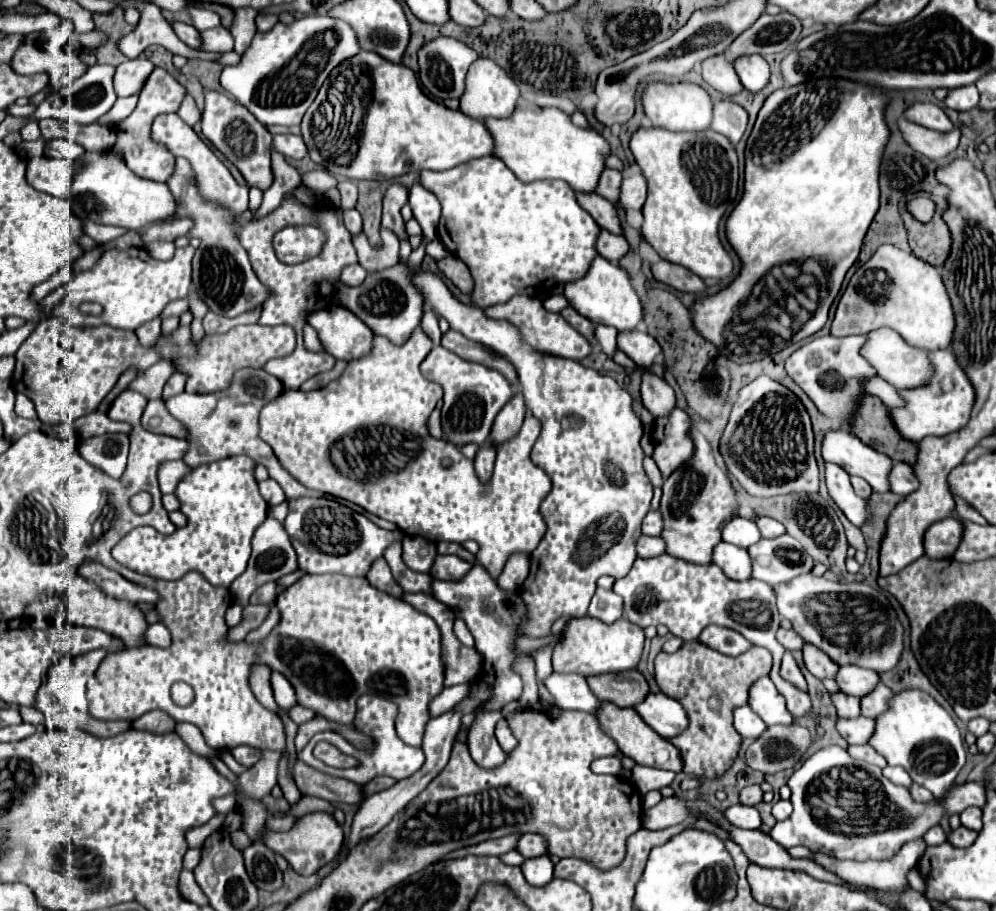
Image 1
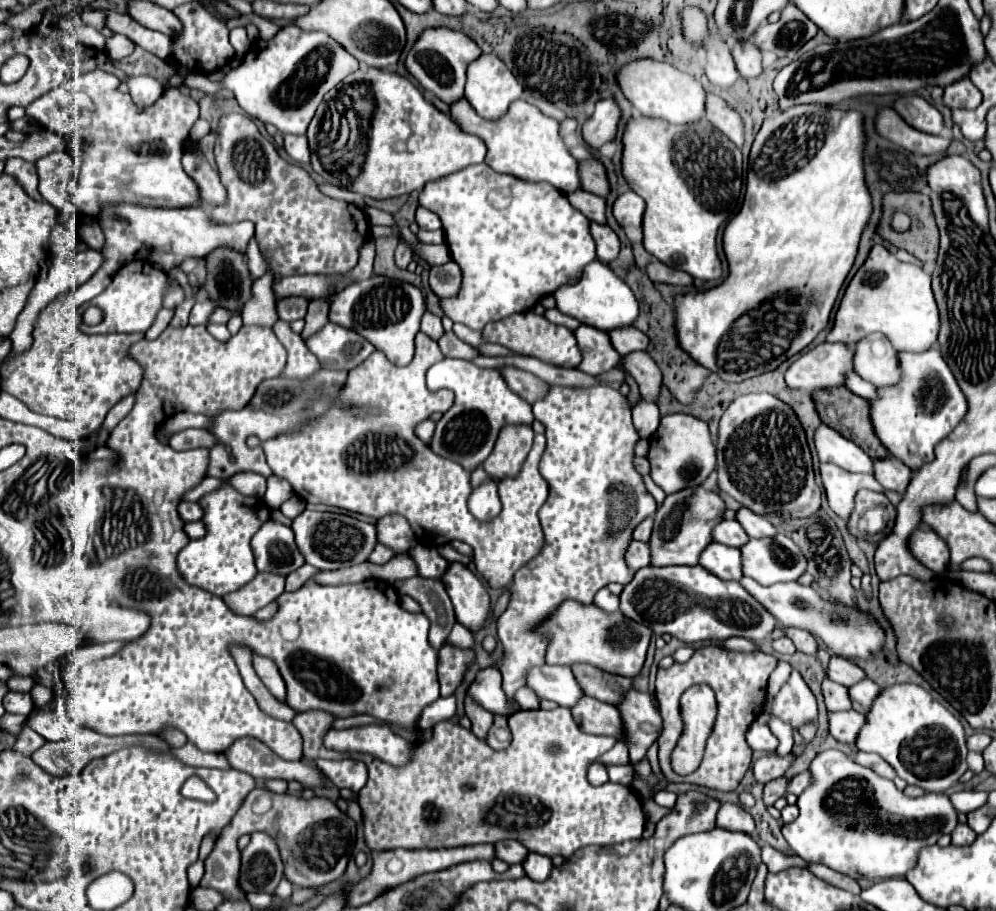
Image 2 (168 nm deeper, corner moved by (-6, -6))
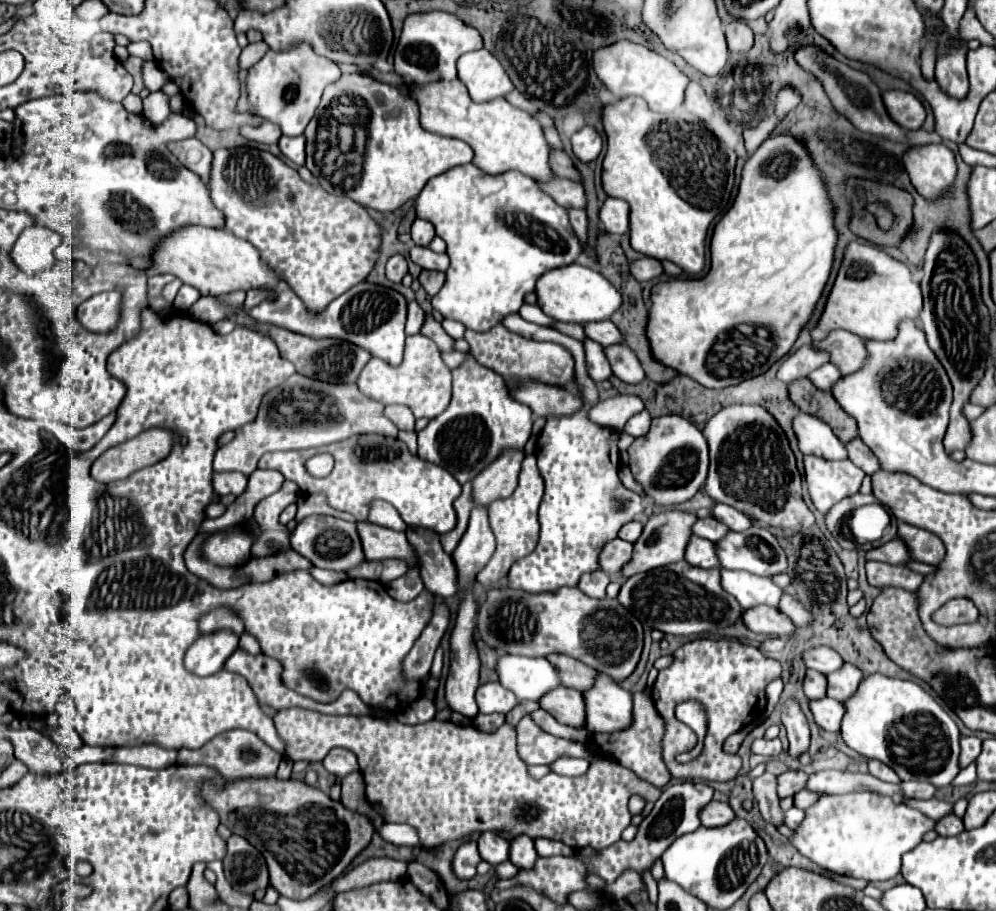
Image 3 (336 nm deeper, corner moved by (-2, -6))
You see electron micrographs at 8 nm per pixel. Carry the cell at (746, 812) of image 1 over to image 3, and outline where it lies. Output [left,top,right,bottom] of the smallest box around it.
[700,800,736,828]

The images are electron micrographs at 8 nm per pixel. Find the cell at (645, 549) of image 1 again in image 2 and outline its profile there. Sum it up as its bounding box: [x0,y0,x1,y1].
[626,542,650,572]

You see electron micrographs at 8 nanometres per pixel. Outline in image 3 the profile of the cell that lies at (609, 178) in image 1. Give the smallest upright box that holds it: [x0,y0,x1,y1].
[550,148,580,182]

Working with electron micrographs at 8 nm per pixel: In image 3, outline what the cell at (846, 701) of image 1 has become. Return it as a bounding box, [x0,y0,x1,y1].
[804,670,826,700]

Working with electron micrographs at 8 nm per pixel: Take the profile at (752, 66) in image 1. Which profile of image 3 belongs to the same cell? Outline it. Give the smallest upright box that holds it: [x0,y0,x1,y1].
[726,20,754,52]

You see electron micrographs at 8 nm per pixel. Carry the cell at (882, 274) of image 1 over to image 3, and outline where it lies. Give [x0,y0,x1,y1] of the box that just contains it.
[810,242,922,340]

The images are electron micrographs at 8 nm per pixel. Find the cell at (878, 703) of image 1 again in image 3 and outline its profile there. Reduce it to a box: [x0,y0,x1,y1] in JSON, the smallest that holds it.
[826,664,864,702]

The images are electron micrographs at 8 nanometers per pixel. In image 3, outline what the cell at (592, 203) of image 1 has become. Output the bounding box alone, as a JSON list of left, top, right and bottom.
[538,178,586,208]

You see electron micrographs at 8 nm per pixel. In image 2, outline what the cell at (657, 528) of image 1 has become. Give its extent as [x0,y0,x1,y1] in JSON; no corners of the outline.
[634,518,654,542]

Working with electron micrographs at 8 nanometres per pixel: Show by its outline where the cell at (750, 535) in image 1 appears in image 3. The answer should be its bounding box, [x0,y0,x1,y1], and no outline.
[692,518,728,542]

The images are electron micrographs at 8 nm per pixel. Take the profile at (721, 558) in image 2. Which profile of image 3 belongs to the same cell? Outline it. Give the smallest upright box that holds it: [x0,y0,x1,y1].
[684,536,720,568]

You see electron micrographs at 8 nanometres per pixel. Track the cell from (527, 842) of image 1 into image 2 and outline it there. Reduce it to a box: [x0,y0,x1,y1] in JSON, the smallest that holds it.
[496,840,528,864]

